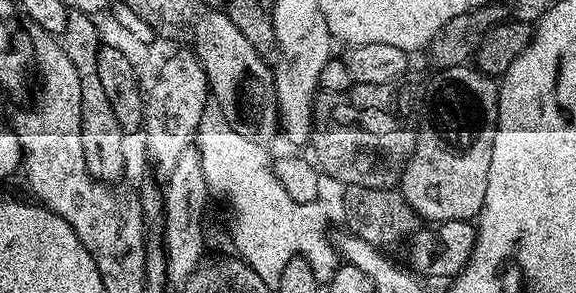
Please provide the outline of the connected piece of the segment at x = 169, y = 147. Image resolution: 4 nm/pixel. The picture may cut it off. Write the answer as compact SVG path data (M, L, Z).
M193 50L178 51L163 61L162 68L158 71L158 80L151 85L150 91L148 87L148 94L144 99L146 151L162 177L170 176L176 169L176 161L179 160L180 153L184 153L184 149L195 142L195 131L200 125L201 114L208 106L210 94L206 71Z

